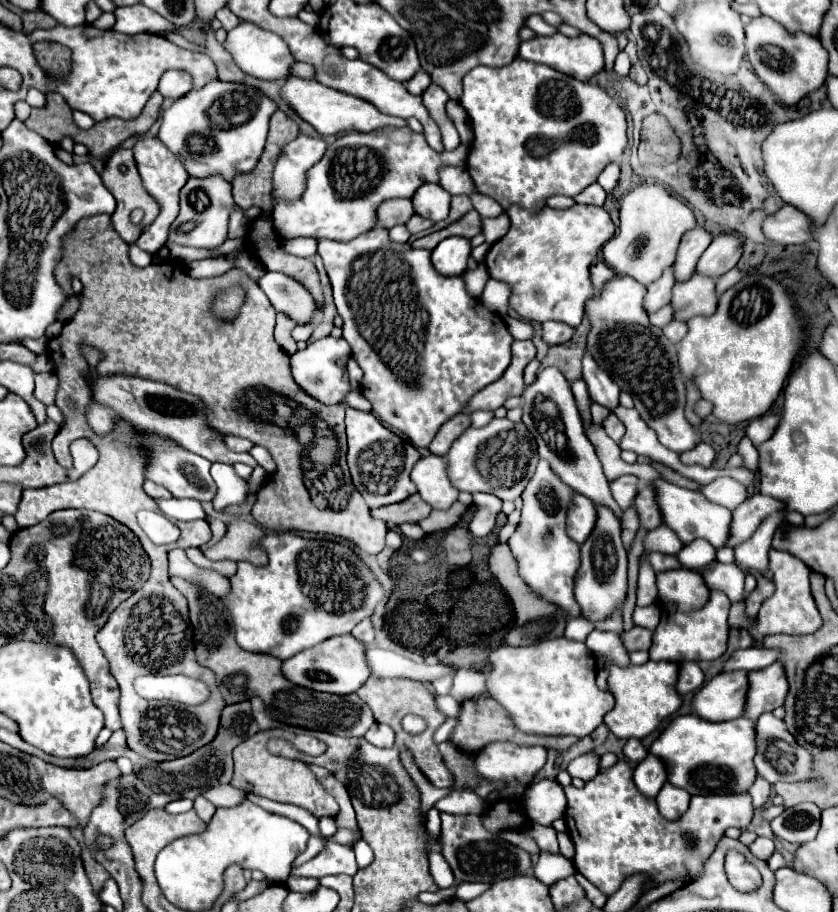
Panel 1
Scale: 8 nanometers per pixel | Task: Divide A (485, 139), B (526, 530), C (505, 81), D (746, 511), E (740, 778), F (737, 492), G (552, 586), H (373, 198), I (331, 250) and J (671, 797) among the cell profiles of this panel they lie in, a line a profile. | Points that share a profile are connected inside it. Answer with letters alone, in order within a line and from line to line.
A C
B G
D
E
F
H
I
J

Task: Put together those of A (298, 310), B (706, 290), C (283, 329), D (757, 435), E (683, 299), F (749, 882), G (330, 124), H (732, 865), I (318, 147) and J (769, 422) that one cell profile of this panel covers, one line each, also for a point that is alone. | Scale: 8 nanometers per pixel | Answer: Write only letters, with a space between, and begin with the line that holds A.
A
B E
C
D J
F H
G
I

